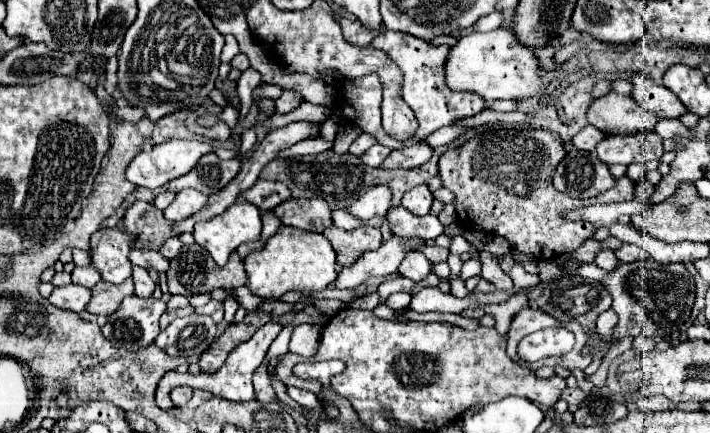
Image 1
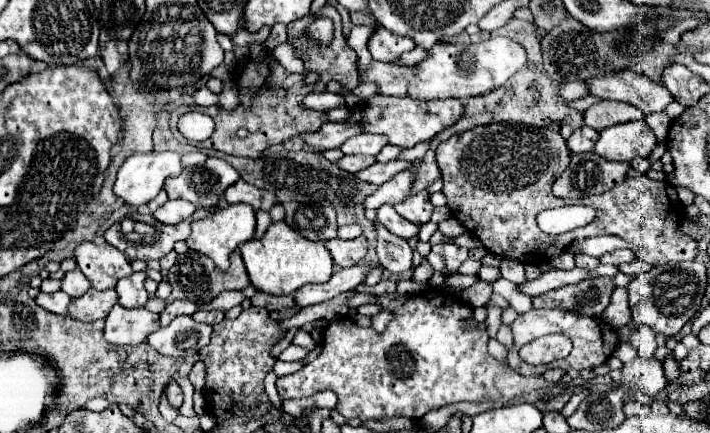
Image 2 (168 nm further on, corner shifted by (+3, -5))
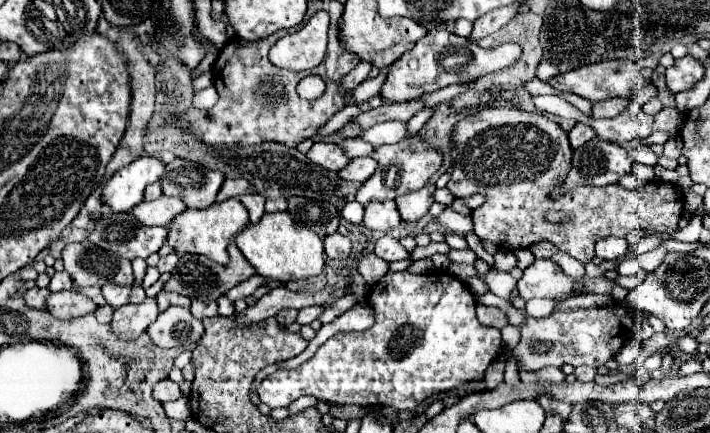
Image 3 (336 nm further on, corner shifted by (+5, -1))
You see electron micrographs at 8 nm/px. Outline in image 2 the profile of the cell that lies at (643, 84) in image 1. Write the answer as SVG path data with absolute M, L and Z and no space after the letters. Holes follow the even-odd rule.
M629 69L597 75L587 81L587 87L591 95L631 103L645 115L661 113L673 101L673 95L665 85L655 83L649 77L643 77Z

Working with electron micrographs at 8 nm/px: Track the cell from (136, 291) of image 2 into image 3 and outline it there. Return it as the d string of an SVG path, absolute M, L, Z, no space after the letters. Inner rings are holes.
M111 283L101 287L101 293L103 293L105 301L115 309L129 301L129 291L131 291L131 287L119 287L119 285L111 285Z

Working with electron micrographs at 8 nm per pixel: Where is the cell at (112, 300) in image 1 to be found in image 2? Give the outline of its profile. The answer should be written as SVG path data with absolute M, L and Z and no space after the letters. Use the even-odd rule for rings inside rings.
M89 289L83 297L71 301L69 315L79 321L93 323L97 319L105 319L109 315L109 311L113 309L113 305L117 303L117 299L119 297L117 297L115 289L105 289L105 291Z

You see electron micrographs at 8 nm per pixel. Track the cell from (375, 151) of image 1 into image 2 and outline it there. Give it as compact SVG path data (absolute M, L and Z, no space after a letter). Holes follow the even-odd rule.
M345 155L345 157L339 159L337 163L339 163L341 169L345 169L345 171L359 173L361 169L373 165L373 163L375 163L375 157L369 157L369 155Z

